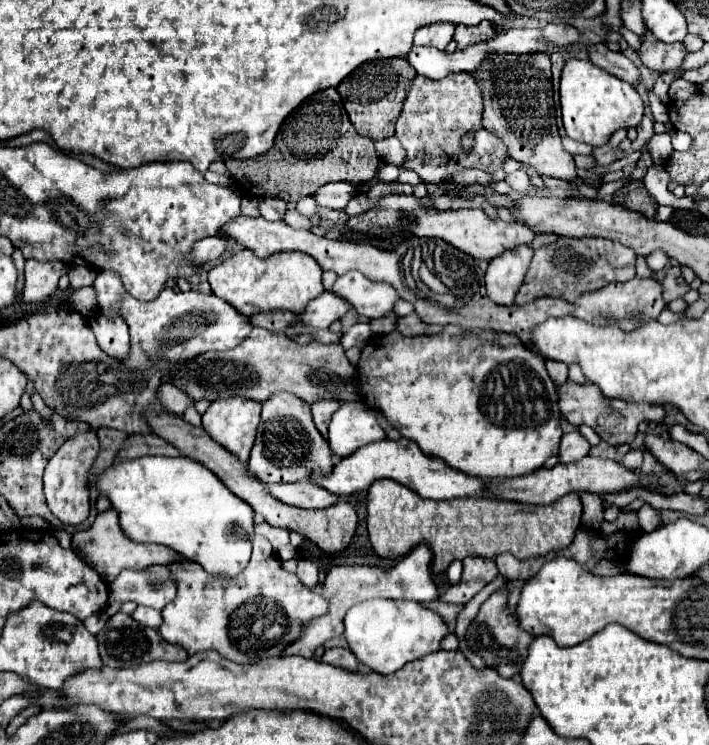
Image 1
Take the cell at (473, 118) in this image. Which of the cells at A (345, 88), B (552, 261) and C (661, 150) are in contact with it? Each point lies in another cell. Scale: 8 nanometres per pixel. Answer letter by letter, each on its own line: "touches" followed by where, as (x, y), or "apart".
A: touches (402, 104)
B: apart
C: apart

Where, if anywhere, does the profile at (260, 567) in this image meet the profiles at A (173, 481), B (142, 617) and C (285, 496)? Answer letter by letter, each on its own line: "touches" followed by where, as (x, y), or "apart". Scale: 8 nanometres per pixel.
A: touches (221, 576)
B: touches (161, 620)
C: apart

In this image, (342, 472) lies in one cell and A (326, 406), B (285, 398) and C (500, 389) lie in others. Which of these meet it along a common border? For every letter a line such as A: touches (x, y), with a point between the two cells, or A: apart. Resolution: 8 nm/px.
A: apart
B: touches (321, 470)
C: touches (442, 459)

